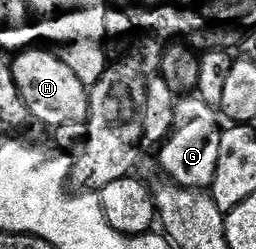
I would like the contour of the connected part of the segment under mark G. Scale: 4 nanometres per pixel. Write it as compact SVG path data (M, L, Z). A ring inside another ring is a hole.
M183 96L175 103L175 119L171 134L158 147L159 166L168 174L170 181L187 190L203 190L210 187L213 172L217 172L217 152L221 149L220 115L216 107L205 104L198 96Z

